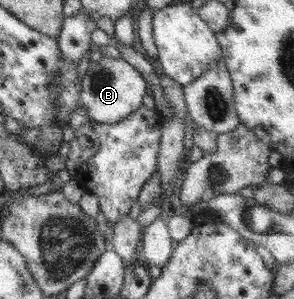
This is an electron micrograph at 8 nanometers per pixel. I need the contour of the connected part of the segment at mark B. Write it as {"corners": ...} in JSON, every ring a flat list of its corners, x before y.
{"corners":[[96,56,91,60,83,76,79,106,87,111,88,119,91,121,115,124,130,116,131,112,136,112,143,105,142,100,148,87,143,75,121,56,118,58]]}

